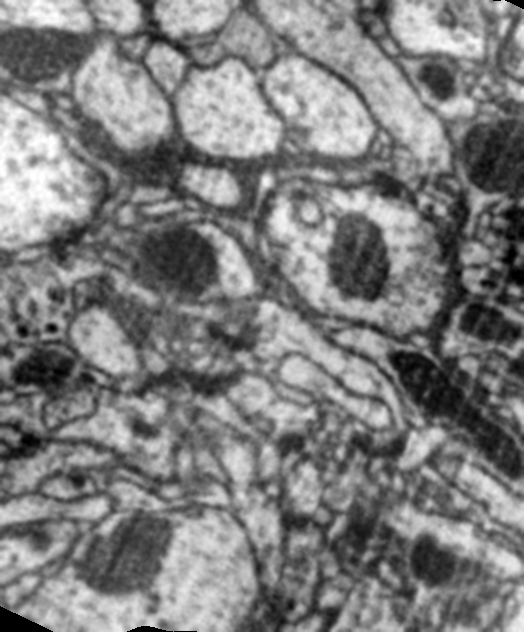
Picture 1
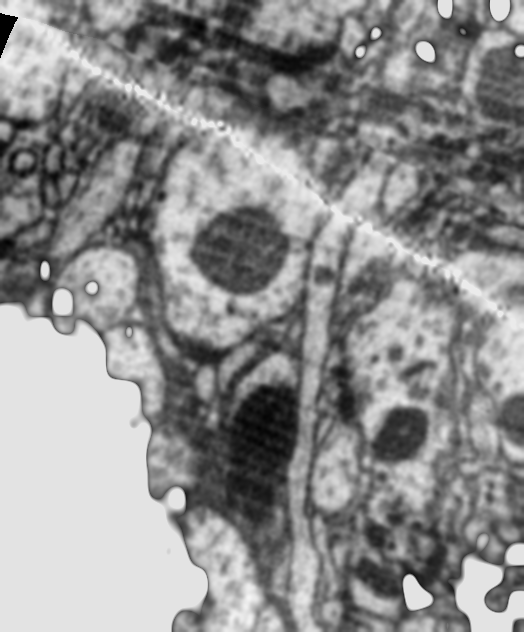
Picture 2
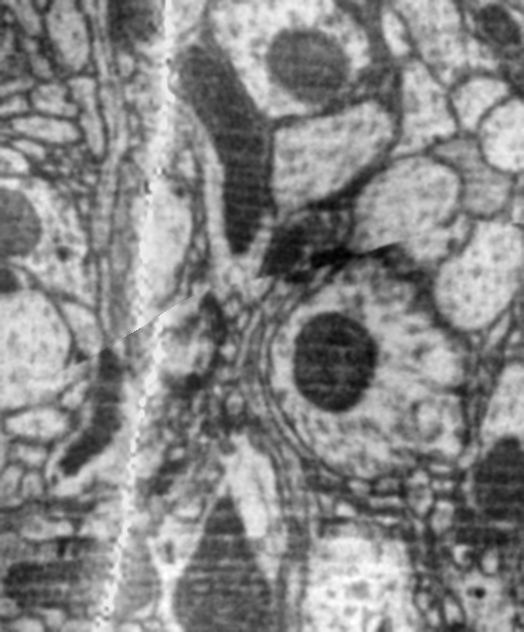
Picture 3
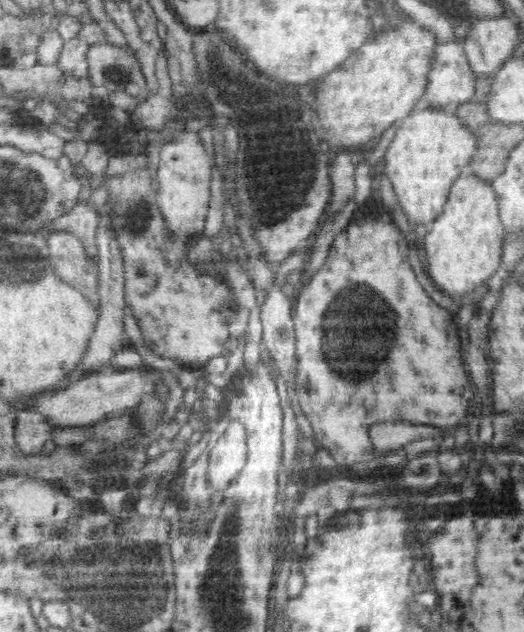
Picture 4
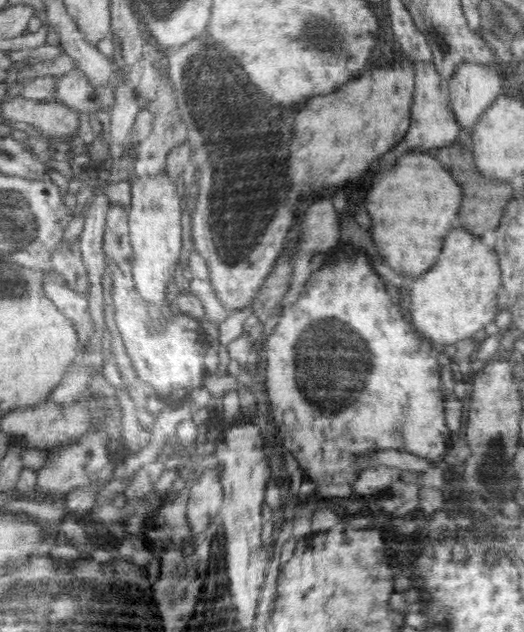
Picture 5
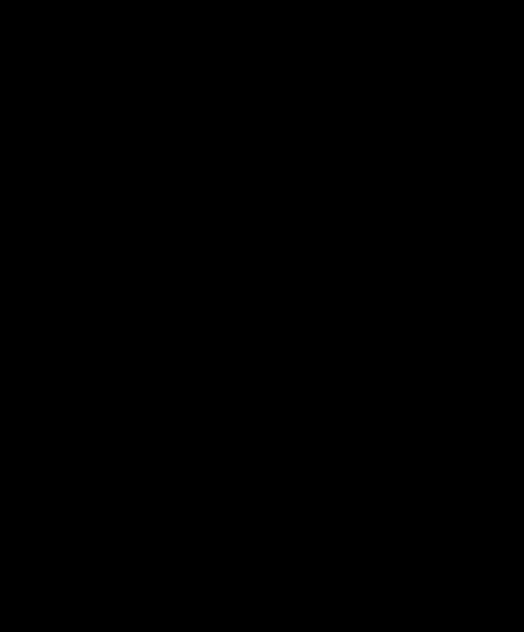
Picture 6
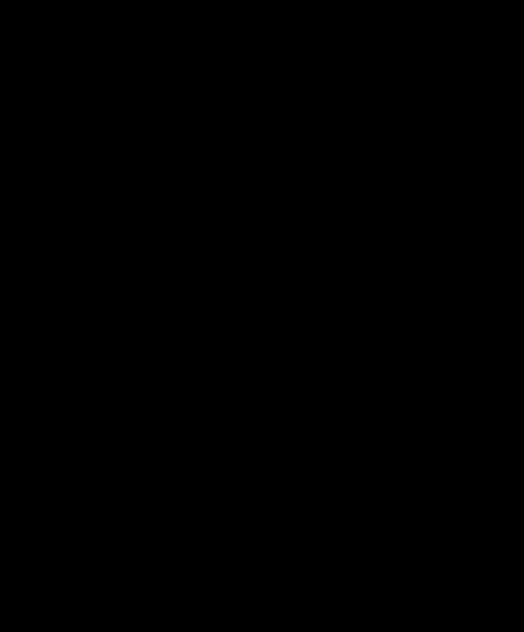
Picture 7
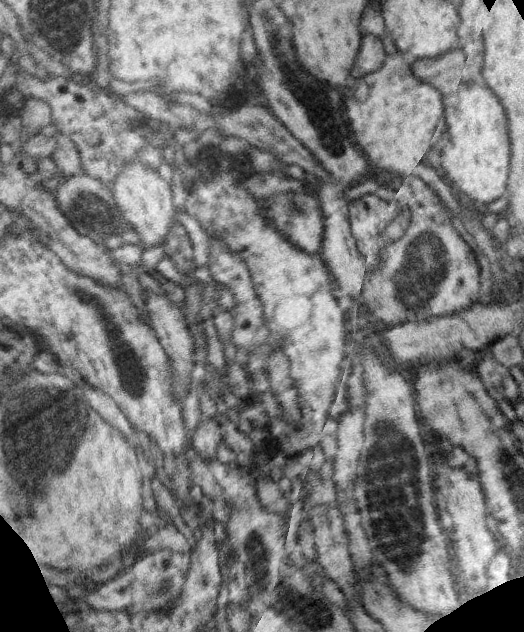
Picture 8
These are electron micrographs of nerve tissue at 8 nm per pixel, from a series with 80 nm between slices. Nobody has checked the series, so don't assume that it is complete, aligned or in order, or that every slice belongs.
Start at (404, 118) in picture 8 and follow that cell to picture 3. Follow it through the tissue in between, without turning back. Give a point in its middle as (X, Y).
(405, 206)

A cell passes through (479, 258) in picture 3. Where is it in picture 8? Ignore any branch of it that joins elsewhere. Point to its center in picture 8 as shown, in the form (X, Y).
(477, 158)

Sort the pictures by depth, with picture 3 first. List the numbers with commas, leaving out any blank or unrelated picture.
3, 5, 4, 2, 1, 8

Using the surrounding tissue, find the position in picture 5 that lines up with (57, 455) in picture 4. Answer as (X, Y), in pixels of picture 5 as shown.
(40, 482)

